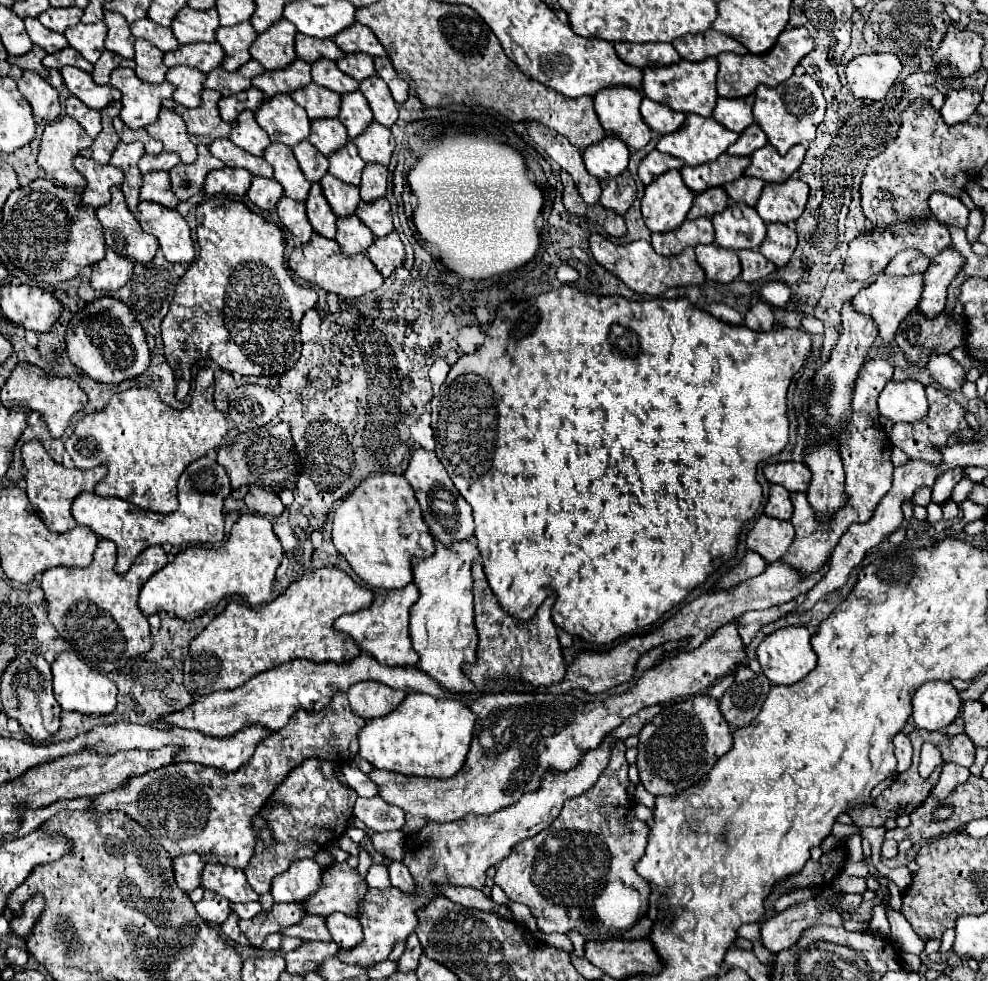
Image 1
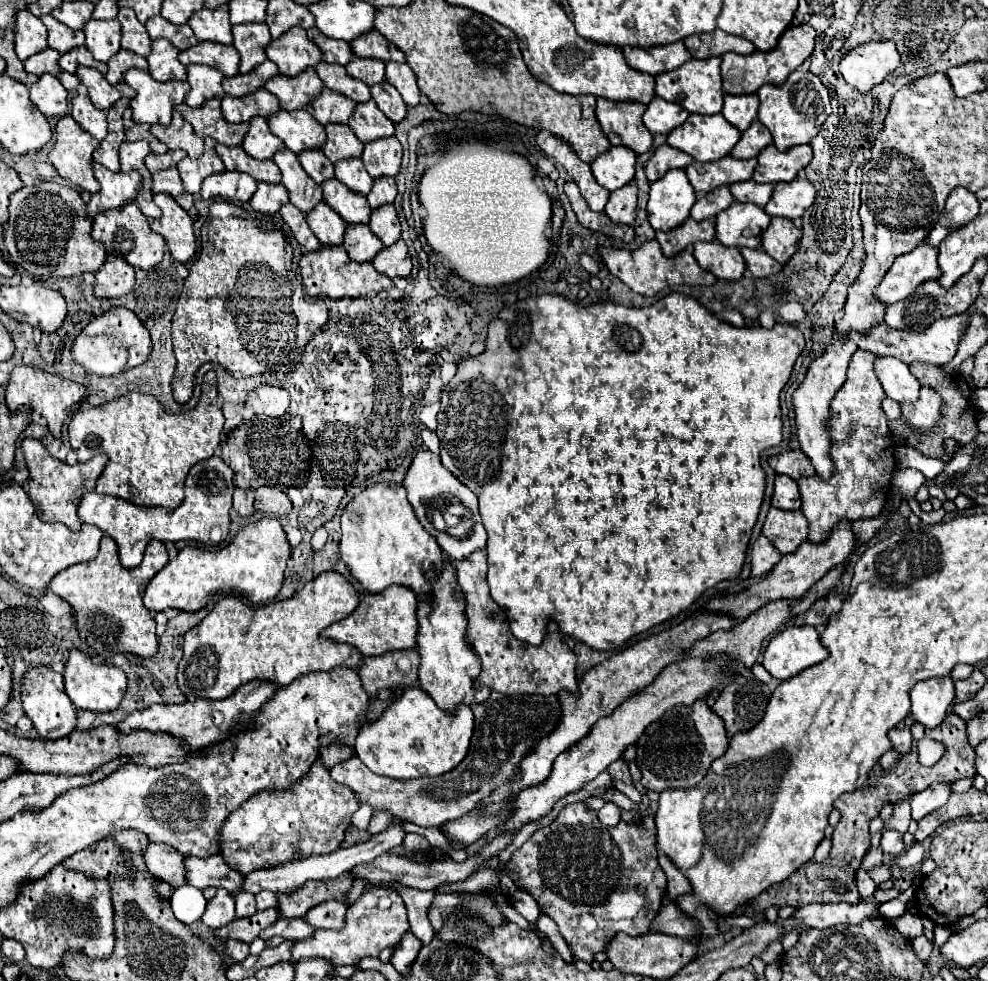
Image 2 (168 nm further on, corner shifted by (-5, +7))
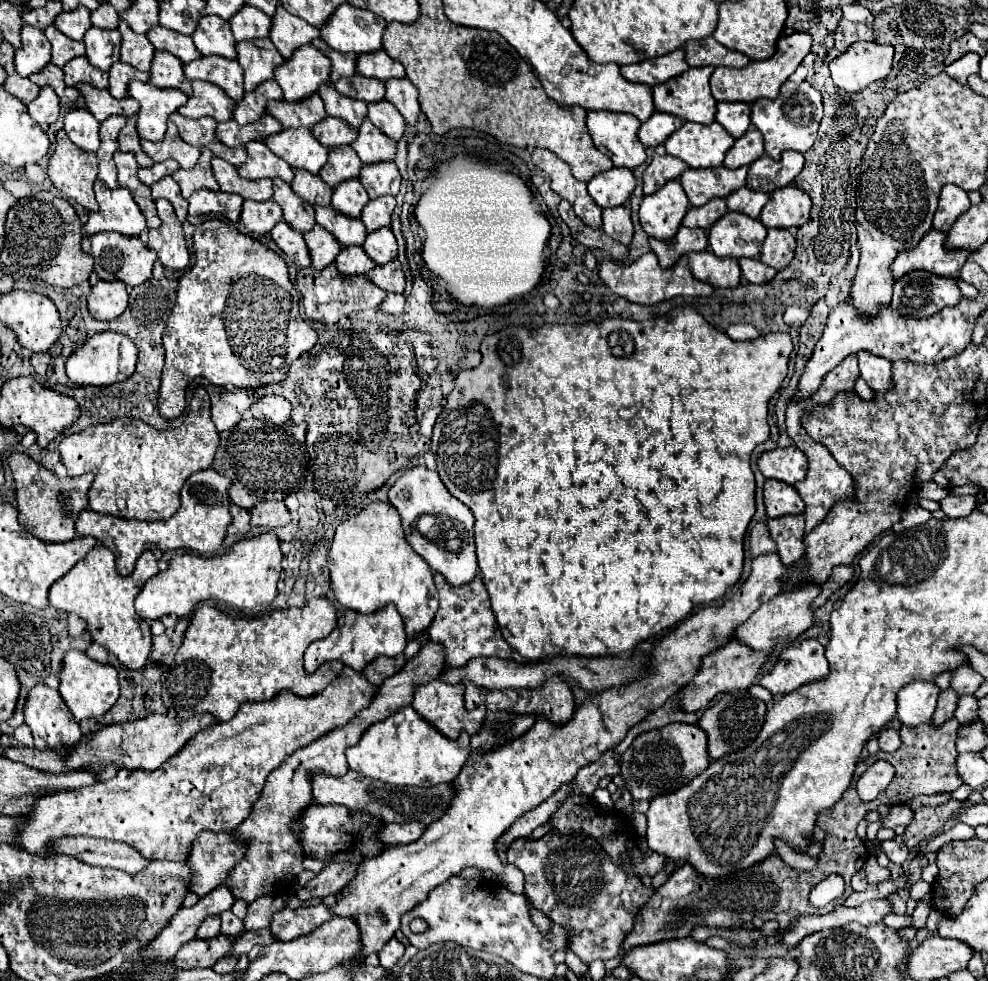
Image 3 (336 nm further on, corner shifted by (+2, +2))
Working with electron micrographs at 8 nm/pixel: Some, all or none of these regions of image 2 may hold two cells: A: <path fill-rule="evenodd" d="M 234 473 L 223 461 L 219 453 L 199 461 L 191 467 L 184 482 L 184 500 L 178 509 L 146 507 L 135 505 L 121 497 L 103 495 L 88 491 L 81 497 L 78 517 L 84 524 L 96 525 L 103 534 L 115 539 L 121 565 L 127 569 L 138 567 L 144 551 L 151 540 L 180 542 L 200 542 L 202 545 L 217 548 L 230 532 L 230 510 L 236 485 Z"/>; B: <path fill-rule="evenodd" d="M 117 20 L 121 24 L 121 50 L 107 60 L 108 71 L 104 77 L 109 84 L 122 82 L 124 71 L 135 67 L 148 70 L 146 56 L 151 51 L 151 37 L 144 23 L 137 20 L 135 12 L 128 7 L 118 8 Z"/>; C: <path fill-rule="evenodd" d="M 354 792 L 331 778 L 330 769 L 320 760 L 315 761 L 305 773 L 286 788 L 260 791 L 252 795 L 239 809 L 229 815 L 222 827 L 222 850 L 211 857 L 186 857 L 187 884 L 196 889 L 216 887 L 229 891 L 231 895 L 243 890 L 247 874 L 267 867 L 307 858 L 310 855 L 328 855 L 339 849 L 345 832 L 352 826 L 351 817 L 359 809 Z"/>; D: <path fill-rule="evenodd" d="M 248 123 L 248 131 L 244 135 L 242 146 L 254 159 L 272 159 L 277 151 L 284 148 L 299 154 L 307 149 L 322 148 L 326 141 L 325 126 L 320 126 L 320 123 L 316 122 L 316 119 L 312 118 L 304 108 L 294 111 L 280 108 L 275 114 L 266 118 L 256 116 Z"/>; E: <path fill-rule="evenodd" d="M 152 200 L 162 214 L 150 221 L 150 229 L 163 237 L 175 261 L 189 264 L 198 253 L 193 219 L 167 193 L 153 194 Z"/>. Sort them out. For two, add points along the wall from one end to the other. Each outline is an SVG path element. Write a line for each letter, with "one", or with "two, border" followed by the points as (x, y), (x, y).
A: one
B: two, border (121, 49), (132, 50), (145, 57)
C: two, border (221, 854), (229, 866), (246, 875)
D: two, border (266, 118), (268, 129), (282, 142), (284, 147)
E: one

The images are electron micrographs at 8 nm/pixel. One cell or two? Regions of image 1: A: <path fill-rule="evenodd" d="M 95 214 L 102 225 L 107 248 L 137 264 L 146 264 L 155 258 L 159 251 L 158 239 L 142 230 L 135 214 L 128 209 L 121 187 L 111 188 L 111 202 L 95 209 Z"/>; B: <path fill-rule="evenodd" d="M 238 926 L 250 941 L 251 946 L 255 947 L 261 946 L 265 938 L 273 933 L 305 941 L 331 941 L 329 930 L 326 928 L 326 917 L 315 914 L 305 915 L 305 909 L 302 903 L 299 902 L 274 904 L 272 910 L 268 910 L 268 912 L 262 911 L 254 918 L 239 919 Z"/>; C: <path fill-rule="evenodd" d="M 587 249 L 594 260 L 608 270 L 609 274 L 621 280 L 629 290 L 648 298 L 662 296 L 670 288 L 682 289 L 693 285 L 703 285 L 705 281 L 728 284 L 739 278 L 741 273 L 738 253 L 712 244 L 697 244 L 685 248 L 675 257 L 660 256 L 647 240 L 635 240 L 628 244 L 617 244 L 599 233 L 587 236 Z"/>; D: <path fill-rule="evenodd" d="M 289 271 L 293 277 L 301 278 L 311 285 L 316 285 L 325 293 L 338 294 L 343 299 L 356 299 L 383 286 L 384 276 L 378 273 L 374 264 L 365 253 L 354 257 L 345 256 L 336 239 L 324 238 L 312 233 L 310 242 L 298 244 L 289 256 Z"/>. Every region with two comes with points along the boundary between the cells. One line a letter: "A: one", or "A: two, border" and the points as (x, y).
A: one
B: two, border (305, 916), (300, 921), (281, 928), (279, 932)
C: two, border (694, 247), (695, 261), (704, 272), (707, 280)
D: one

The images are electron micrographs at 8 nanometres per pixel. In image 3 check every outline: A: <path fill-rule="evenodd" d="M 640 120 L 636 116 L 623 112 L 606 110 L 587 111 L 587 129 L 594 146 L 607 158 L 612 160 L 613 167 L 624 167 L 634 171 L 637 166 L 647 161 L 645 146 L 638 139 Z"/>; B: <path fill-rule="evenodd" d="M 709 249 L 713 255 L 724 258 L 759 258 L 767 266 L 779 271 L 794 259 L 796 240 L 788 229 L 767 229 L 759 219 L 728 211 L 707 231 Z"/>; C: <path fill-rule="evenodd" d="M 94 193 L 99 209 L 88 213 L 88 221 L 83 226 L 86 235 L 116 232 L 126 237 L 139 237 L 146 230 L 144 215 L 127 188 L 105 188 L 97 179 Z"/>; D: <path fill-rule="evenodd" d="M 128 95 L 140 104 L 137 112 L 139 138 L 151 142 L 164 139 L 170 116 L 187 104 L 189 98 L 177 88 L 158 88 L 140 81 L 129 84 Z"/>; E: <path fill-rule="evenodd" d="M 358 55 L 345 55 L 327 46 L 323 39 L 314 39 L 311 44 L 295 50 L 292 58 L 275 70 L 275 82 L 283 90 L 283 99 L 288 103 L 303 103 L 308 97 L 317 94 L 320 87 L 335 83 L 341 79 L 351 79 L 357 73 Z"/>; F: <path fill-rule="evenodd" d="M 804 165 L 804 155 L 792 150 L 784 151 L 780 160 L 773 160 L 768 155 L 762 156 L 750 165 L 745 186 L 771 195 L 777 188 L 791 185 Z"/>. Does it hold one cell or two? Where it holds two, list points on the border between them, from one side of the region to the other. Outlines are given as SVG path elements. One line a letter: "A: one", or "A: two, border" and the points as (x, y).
A: one
B: two, border (767, 229), (758, 254), (759, 257)
C: one
D: one
E: two, border (310, 44), (318, 48), (330, 61), (331, 82)
F: one

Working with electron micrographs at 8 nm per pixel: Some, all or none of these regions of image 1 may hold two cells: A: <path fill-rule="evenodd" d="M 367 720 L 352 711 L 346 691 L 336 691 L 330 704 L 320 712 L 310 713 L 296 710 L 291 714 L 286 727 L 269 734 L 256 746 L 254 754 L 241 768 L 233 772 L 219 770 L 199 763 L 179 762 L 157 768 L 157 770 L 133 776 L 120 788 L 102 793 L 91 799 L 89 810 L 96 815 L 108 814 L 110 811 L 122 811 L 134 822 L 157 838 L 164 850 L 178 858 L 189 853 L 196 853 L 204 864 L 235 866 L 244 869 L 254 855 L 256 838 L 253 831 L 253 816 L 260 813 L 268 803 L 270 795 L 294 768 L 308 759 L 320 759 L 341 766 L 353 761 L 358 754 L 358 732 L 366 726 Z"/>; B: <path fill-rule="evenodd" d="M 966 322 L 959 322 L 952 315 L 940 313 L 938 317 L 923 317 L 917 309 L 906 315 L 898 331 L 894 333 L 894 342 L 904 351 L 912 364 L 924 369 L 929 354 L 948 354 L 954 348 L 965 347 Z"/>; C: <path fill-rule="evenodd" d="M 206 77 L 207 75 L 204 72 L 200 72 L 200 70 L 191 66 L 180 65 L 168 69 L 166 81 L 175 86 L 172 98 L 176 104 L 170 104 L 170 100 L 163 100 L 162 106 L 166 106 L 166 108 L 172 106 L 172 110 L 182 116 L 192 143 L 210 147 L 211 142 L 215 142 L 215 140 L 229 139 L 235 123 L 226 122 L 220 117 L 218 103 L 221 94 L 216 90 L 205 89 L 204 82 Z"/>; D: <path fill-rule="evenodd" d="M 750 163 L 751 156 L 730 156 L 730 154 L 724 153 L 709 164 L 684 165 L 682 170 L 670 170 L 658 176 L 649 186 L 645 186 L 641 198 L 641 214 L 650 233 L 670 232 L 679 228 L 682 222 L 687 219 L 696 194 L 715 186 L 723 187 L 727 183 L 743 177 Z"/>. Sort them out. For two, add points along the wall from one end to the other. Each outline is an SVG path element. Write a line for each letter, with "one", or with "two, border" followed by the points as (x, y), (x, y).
A: one
B: one
C: two, border (204, 88), (200, 94), (201, 102), (199, 105), (185, 107), (180, 103), (176, 104)
D: two, border (679, 171), (682, 181), (695, 194)

